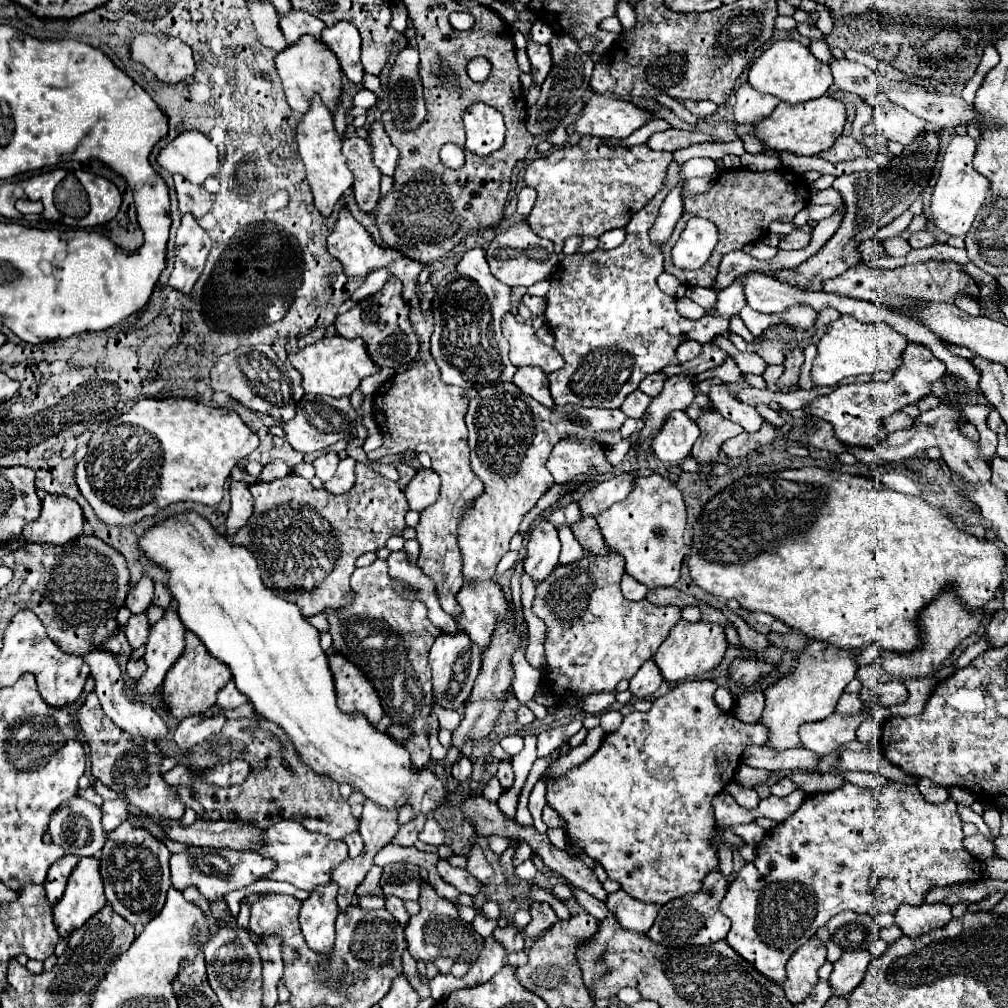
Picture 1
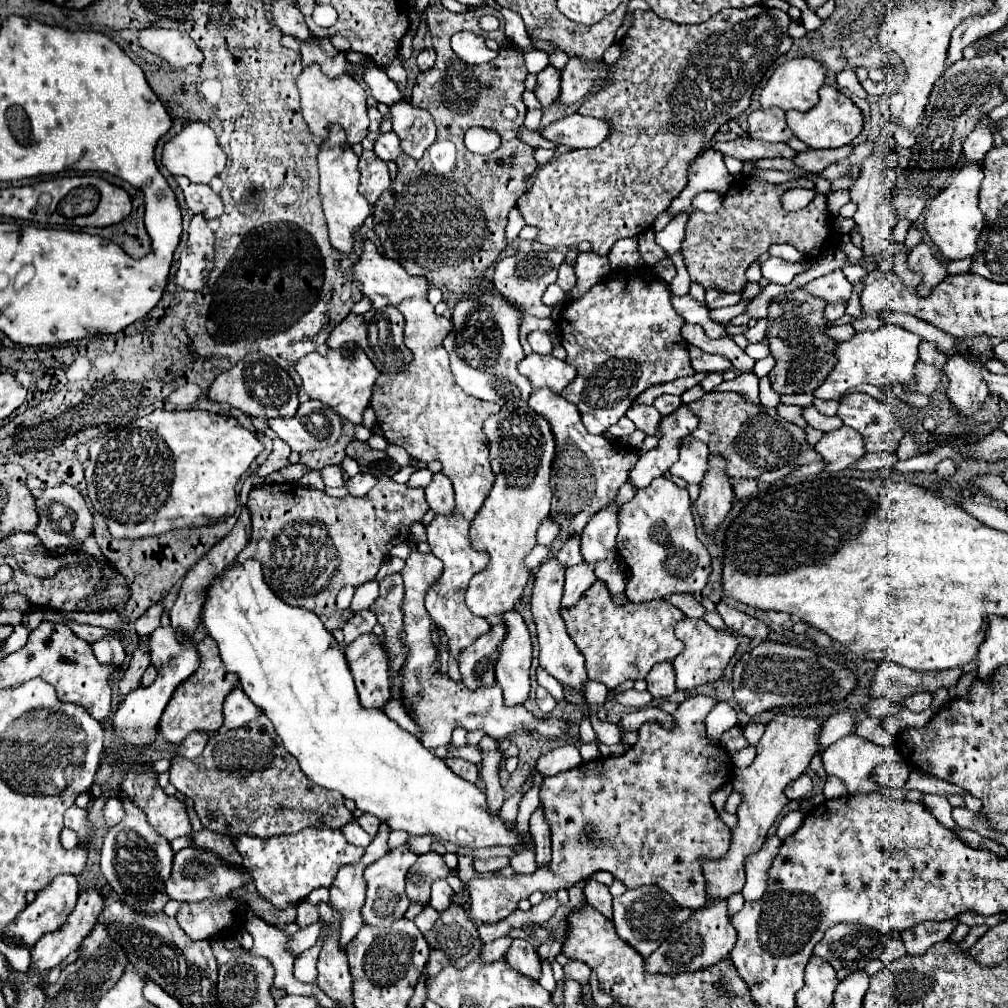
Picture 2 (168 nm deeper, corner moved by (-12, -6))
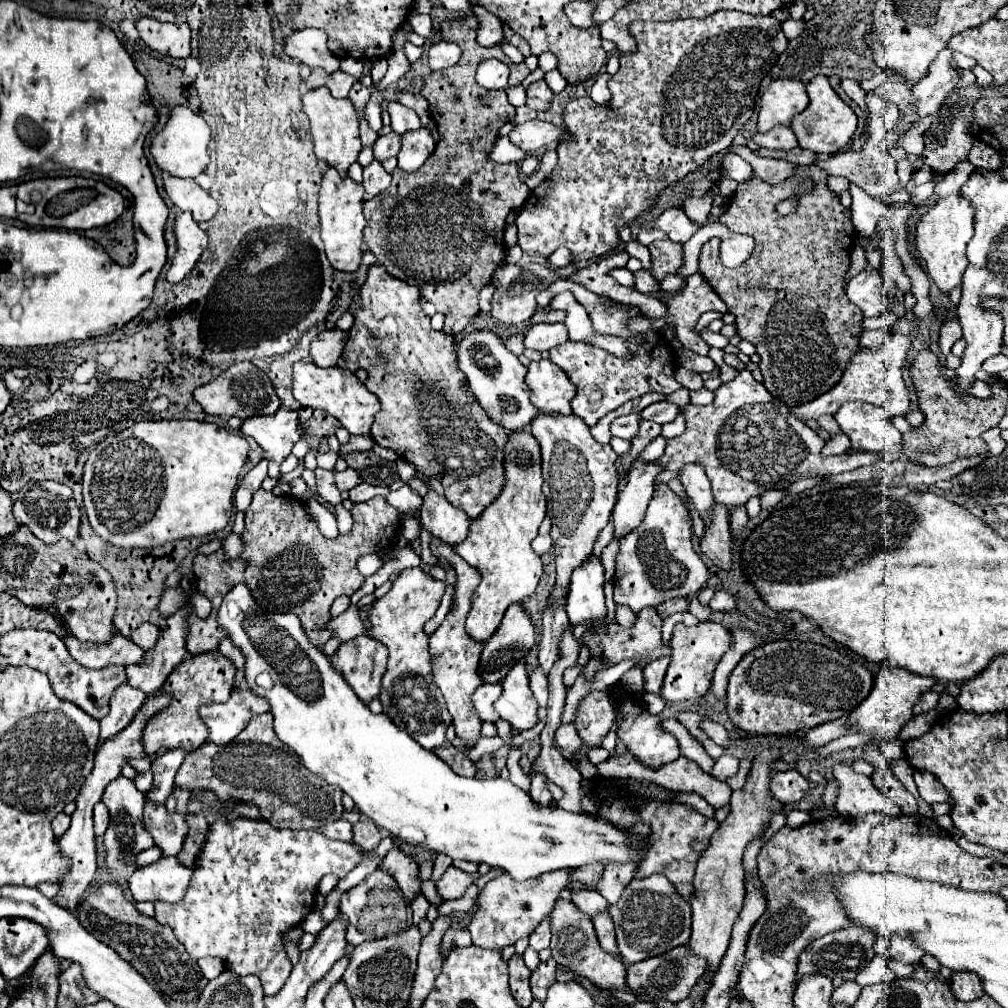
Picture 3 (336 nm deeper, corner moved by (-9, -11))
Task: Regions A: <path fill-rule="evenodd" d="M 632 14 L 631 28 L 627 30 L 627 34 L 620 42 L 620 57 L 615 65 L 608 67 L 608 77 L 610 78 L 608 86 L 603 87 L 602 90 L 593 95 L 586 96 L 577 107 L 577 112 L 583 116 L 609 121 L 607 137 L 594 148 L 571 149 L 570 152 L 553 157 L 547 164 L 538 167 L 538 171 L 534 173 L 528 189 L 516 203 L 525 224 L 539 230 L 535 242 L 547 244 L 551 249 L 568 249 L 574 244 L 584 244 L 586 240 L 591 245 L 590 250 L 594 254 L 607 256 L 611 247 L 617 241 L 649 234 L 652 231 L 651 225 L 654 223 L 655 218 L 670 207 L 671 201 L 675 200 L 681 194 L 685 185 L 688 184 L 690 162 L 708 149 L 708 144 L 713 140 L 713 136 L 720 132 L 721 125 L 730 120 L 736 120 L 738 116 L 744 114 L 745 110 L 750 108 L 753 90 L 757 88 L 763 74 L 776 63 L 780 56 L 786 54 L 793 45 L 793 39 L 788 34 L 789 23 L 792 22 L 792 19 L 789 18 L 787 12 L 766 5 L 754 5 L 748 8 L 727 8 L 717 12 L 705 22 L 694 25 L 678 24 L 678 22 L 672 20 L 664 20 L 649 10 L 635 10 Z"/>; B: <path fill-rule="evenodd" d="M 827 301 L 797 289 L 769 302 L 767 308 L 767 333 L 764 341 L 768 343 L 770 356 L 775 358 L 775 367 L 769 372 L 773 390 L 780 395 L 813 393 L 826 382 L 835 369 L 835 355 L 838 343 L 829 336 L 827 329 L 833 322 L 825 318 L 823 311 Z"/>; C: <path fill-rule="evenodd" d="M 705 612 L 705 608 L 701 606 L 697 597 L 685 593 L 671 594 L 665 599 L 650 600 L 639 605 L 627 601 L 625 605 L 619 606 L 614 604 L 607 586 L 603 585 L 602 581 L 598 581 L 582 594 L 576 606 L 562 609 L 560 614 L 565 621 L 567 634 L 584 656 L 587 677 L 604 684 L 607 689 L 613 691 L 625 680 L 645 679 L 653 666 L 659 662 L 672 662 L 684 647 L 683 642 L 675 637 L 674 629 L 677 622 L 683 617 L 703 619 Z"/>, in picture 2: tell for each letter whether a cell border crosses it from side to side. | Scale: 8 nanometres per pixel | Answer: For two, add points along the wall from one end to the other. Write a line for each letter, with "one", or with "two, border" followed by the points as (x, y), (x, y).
A: one
B: one
C: two, border (663, 599), (674, 605), (684, 616)

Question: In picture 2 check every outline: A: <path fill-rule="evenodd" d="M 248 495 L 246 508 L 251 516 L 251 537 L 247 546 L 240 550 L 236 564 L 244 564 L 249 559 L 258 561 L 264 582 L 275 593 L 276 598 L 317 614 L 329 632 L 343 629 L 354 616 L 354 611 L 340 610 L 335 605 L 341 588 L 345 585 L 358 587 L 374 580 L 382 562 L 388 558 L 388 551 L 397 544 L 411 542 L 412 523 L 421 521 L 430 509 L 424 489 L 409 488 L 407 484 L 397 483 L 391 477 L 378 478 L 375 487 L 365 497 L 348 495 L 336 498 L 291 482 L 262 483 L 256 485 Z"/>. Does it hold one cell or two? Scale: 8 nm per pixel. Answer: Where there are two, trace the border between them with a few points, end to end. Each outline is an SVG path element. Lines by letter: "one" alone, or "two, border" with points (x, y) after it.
A: one

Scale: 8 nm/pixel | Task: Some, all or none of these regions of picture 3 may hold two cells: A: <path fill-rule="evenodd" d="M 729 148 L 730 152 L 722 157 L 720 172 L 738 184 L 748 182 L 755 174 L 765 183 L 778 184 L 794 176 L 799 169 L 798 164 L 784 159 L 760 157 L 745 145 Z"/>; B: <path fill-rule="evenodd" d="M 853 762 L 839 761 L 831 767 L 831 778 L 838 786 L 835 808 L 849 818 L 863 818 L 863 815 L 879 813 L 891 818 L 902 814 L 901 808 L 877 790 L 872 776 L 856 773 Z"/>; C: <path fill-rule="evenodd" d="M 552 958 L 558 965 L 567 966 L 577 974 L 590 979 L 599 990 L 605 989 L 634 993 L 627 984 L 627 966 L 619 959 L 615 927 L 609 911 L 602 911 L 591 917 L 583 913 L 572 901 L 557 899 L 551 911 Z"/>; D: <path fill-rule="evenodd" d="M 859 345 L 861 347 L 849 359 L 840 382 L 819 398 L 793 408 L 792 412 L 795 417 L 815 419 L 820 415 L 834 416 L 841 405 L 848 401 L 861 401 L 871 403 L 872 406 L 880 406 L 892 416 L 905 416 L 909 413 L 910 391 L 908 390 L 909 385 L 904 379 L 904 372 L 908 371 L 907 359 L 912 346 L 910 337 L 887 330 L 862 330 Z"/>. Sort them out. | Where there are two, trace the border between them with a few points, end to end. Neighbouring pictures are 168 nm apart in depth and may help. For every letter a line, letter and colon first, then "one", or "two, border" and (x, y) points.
A: two, border (730, 152), (733, 151), (743, 158), (754, 174)
B: one
C: two, border (591, 918), (599, 946), (603, 950), (610, 951), (618, 956)
D: two, border (889, 332), (880, 345), (875, 347), (861, 346)

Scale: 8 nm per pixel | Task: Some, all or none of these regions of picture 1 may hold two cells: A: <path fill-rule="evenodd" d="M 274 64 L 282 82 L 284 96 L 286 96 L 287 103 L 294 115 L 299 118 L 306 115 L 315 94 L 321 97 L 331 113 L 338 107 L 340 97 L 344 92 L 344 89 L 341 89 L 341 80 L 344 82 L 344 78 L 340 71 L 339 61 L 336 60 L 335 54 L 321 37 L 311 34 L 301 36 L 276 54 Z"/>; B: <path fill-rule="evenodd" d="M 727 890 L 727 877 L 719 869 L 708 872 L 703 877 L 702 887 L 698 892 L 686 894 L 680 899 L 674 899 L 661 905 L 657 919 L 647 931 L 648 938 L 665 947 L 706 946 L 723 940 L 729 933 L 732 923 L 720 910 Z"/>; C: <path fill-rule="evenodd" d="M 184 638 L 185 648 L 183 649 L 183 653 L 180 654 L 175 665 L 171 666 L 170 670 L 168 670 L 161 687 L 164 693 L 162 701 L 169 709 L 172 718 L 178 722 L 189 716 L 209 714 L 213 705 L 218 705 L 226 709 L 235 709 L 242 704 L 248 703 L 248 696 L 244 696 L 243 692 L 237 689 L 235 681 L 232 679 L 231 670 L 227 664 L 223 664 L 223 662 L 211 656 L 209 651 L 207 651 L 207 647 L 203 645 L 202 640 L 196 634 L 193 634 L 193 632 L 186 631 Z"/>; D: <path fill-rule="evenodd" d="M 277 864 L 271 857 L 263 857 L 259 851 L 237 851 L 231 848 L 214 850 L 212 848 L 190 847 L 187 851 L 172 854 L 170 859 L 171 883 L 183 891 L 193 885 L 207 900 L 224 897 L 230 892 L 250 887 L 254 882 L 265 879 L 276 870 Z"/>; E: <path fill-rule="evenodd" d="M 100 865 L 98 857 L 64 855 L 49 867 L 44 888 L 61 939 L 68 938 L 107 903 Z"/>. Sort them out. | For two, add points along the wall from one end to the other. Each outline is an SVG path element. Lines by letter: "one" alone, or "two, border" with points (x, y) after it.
A: one
B: one
C: two, border (232, 679), (216, 694), (216, 704)
D: one
E: two, border (80, 857), (68, 875), (66, 886), (60, 899), (52, 907)

